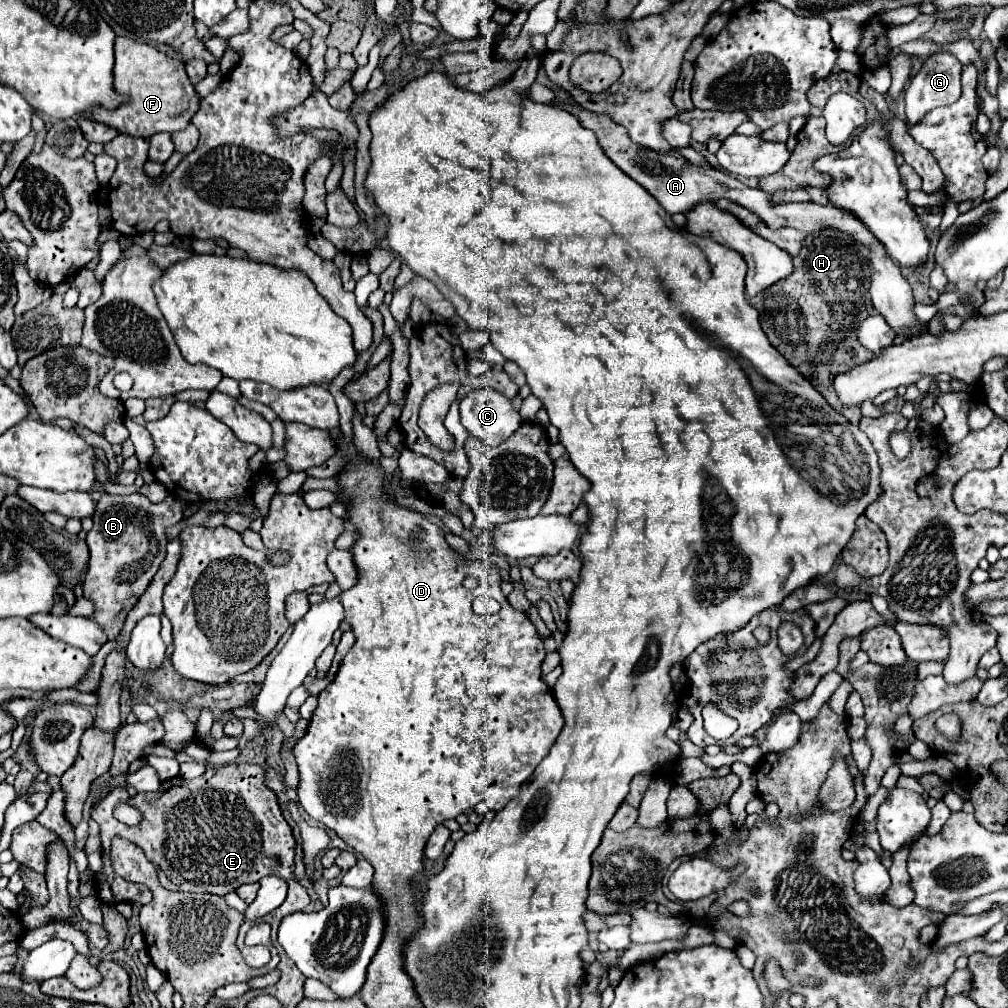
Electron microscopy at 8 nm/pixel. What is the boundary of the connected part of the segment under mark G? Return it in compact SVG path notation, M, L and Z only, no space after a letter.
M935 53L931 55L919 73L911 79L911 85L905 91L905 111L907 111L907 127L915 125L927 111L941 107L941 105L951 105L955 99L961 95L961 63L957 61L955 55L951 53Z

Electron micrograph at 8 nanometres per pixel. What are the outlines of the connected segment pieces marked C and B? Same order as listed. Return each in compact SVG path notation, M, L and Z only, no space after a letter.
M477 389L461 399L461 425L487 447L503 443L521 423L511 401L493 389Z
M133 493L125 497L123 495L103 495L99 499L97 511L93 515L93 529L87 533L87 547L89 547L91 557L89 557L89 571L83 583L83 591L85 591L83 595L95 603L95 613L91 619L97 621L107 631L109 641L115 641L119 637L127 613L137 605L139 597L147 591L147 585L151 583L161 561L165 559L165 547L167 547L165 529L183 519L183 513L181 513L183 503L185 501L179 501L177 497L169 495L165 501L155 505L141 493Z

